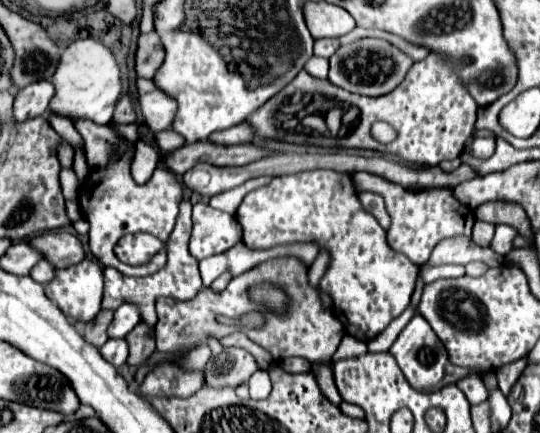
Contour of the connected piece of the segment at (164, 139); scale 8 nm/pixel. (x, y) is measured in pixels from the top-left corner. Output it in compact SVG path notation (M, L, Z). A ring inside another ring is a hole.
M169 129L169 131L157 133L157 135L155 135L155 143L159 143L159 149L161 149L161 151L169 153L169 151L179 149L179 147L183 145L183 139L181 139L179 133L175 133L173 129Z

